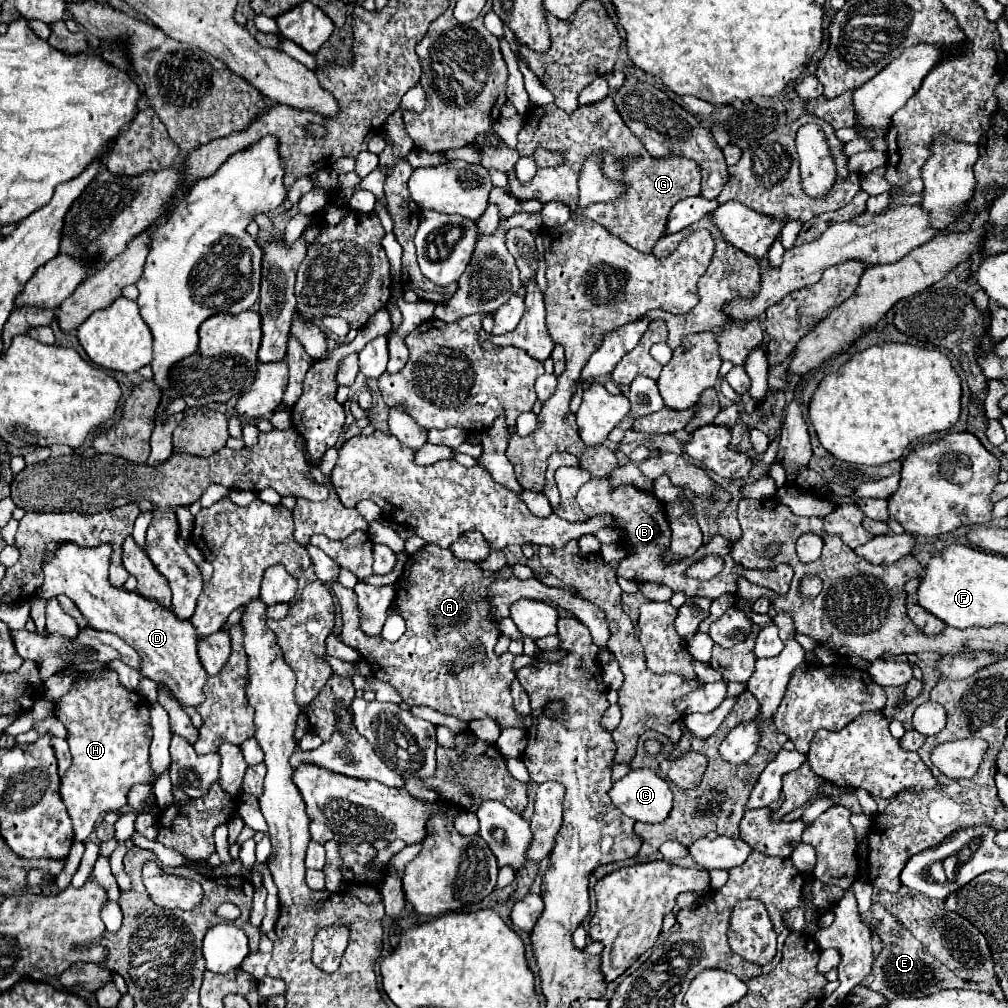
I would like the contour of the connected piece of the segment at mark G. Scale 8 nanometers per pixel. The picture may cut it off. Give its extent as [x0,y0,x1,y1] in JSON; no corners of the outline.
[507,96,701,254]

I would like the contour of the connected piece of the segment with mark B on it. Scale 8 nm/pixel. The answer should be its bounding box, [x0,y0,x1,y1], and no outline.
[577,478,745,600]

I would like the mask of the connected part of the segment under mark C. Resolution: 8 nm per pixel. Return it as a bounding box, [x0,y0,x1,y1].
[609,770,673,822]

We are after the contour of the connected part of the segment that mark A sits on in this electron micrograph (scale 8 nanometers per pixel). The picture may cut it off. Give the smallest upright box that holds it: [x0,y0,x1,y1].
[307,544,533,730]

